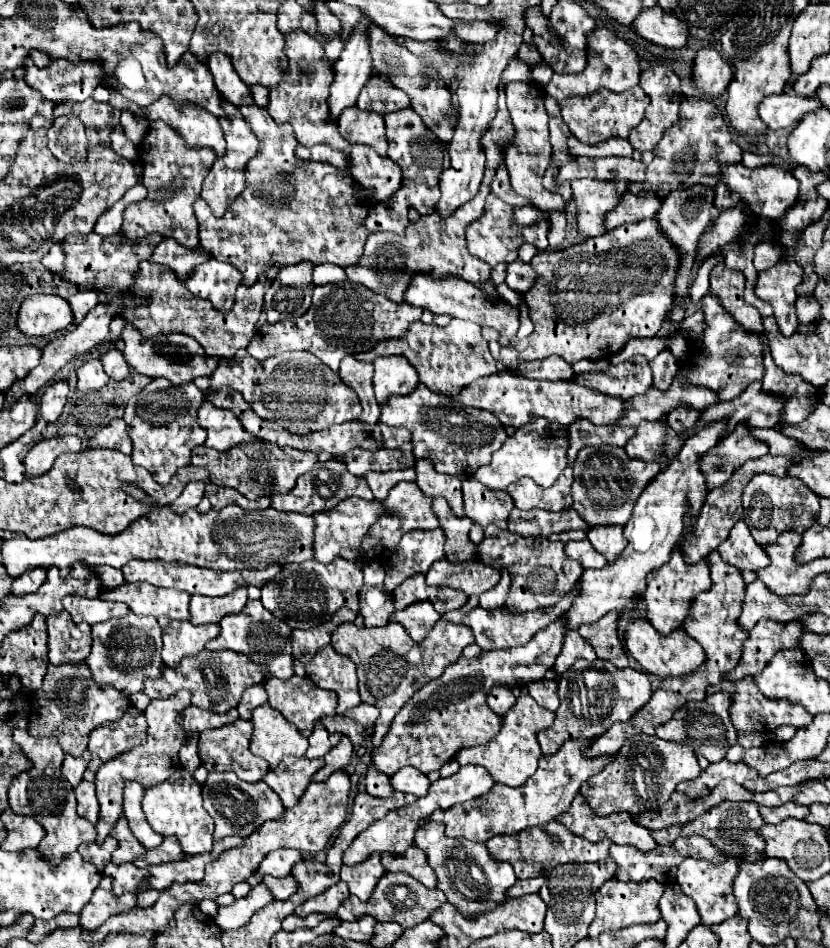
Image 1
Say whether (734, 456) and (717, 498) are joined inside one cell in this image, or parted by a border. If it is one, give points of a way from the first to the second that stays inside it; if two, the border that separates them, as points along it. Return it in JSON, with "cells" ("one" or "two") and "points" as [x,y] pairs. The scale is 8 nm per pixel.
{"cells":"two","points":[[709,492],[727,483],[728,479],[731,479],[732,475],[745,462],[761,459],[769,454]]}

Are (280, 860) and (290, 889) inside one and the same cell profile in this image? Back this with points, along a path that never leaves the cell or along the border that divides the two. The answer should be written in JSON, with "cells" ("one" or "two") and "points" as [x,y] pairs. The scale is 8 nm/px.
{"cells":"two","points":[[261,877],[263,877],[264,875],[272,875],[272,877],[277,878],[288,878],[289,876],[294,875]]}

